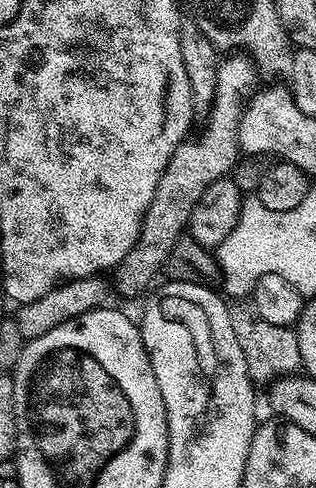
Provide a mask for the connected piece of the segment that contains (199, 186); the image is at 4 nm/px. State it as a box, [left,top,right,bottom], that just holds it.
[113,52,257,298]

